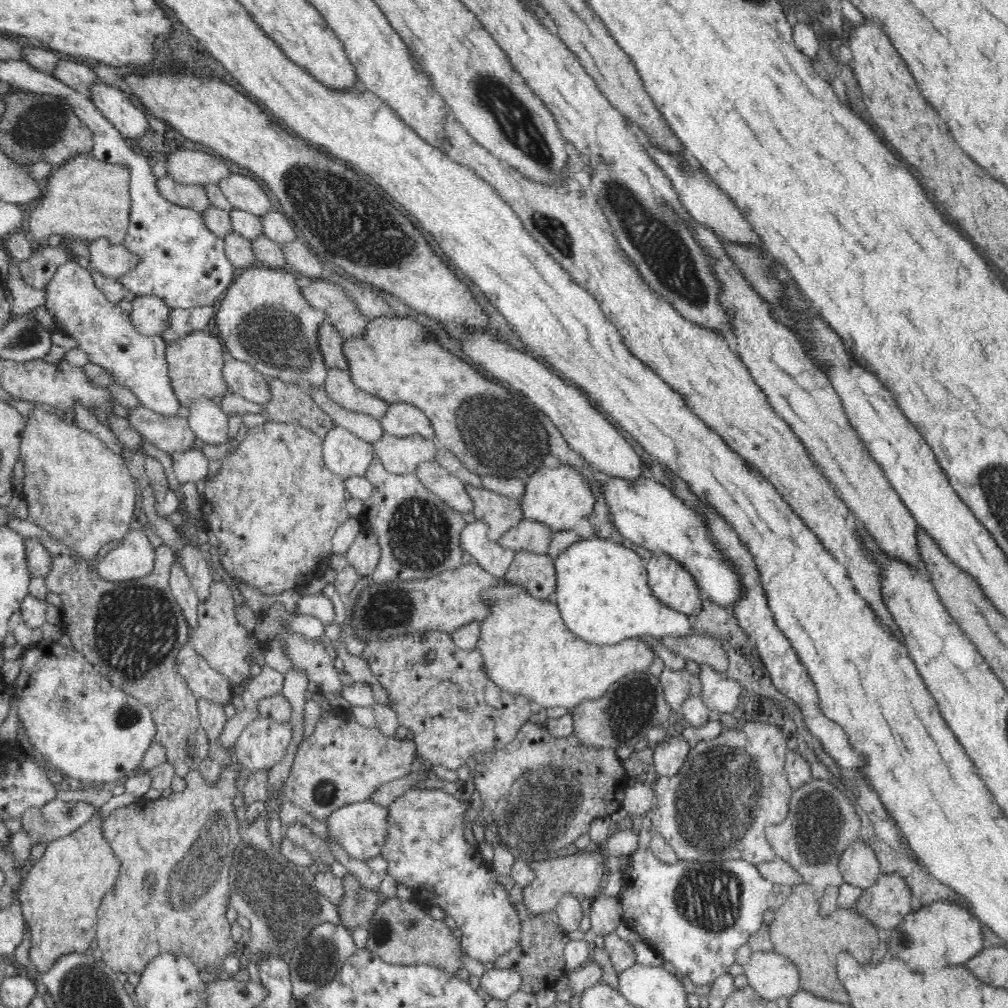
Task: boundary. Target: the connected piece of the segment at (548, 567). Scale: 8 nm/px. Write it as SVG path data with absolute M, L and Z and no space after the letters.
M516 551L514 562L503 577L505 584L522 587L536 599L553 599L556 594L556 567L547 555Z

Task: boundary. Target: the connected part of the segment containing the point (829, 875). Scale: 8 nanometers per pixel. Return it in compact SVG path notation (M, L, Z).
M809 779L793 792L788 805L789 814L781 823L768 830L766 838L770 842L771 849L775 850L776 857L785 860L794 867L805 884L811 886L816 898L819 899L828 886L839 887L843 883L843 876L839 869L839 858L842 851L857 839L861 820L855 806L840 788L822 779Z

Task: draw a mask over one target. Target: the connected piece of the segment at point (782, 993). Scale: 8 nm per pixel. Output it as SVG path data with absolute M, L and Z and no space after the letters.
M773 950L752 953L743 968L749 986L768 1001L780 997L789 999L801 989L796 966L789 958Z

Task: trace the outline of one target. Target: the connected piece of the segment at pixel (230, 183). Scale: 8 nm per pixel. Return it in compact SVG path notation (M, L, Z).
M230 174L218 182L218 188L236 210L242 210L256 216L272 210L268 194L260 188L260 184L251 176Z

